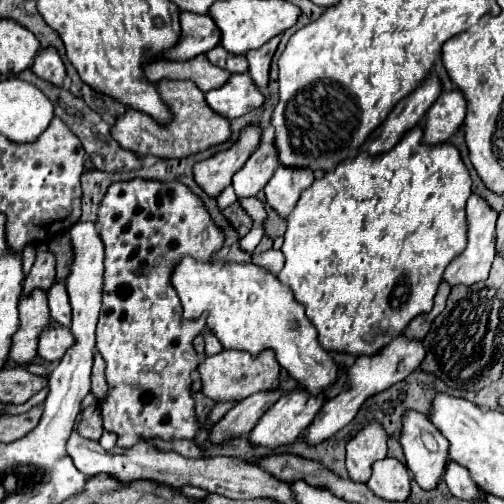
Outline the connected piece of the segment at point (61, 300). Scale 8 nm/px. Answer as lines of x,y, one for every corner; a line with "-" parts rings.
56,282
48,292
48,308
50,308
50,316
54,322
58,322
60,326
70,326
70,302
68,302
68,292
66,286
62,282

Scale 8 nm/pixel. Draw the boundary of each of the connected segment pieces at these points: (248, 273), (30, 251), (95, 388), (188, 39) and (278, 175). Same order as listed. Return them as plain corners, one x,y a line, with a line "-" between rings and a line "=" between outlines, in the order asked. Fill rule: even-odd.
190,256
182,258
182,262
176,264
172,270
170,284
178,292
182,306
184,306
184,318
200,318
206,314
206,328
220,340
220,344
228,350
246,350
252,356
258,356
264,350
274,350
278,364
312,396
322,394
324,402
338,396
346,388
346,370
340,368
338,362
320,346
318,332
312,326
312,322
304,314
304,306
296,302
292,296
292,290
276,278
276,274
268,272
266,268
254,264
254,262
224,262
224,260
194,260
=
30,244
30,246
24,248
24,254
22,254
22,270
24,270
26,276
28,276
28,272
30,272
34,260
36,260
36,248
=
96,352
94,354
94,366
92,366
92,394
96,396
96,400
104,400
104,394
108,392
108,384
106,384
106,378
104,378
104,358
=
182,12
180,24
182,36
180,42
166,54
168,60
188,60
208,52
206,48
214,48
220,44
220,30
216,28
216,24
212,24
212,18
208,14
200,16
192,12
=
278,166
274,170
274,176
268,180
268,184
264,186
264,194
266,194
266,202
282,216
286,218
300,194
312,186
314,182
314,174
306,168
284,168
284,166

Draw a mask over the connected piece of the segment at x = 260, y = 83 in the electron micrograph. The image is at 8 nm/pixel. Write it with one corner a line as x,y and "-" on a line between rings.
280,36
272,38
270,42
266,42
262,48
256,48
256,50
250,50
246,52
246,58
250,62
250,68
248,68
248,74
252,76
254,84
264,92
266,86
268,86
268,72
270,72
270,62
272,62
272,56
276,52
280,44

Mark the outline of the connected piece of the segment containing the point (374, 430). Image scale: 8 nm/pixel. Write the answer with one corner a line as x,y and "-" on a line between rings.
372,422
346,444
346,468
350,480
362,484
368,482
372,464
386,458
386,440
384,428
378,422

